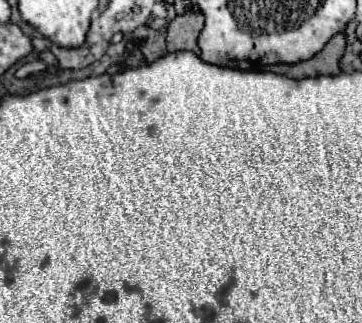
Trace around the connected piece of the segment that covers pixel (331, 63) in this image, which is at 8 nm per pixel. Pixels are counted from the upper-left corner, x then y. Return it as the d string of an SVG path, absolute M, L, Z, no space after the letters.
M344 35L334 37L328 47L324 47L324 51L316 53L310 61L302 61L298 65L268 65L268 71L286 75L290 79L306 79L306 77L316 77L316 75L338 75L340 67L338 61L344 53L346 41Z

